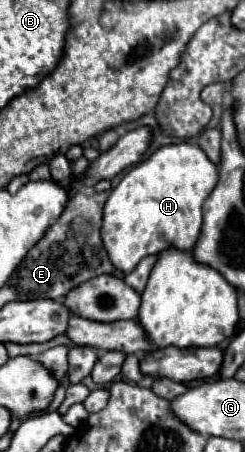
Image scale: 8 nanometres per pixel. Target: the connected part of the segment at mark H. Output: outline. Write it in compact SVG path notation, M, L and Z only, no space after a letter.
M188 142L162 146L154 150L146 160L132 166L124 174L120 184L110 192L104 204L102 240L104 240L104 250L108 252L108 258L112 260L112 266L120 270L122 274L128 274L136 268L136 264L142 258L150 254L160 254L166 248L190 252L200 236L202 204L210 196L212 188L216 186L216 176L218 176L218 170L208 160L208 156L202 152L202 148L196 144L188 144Z

